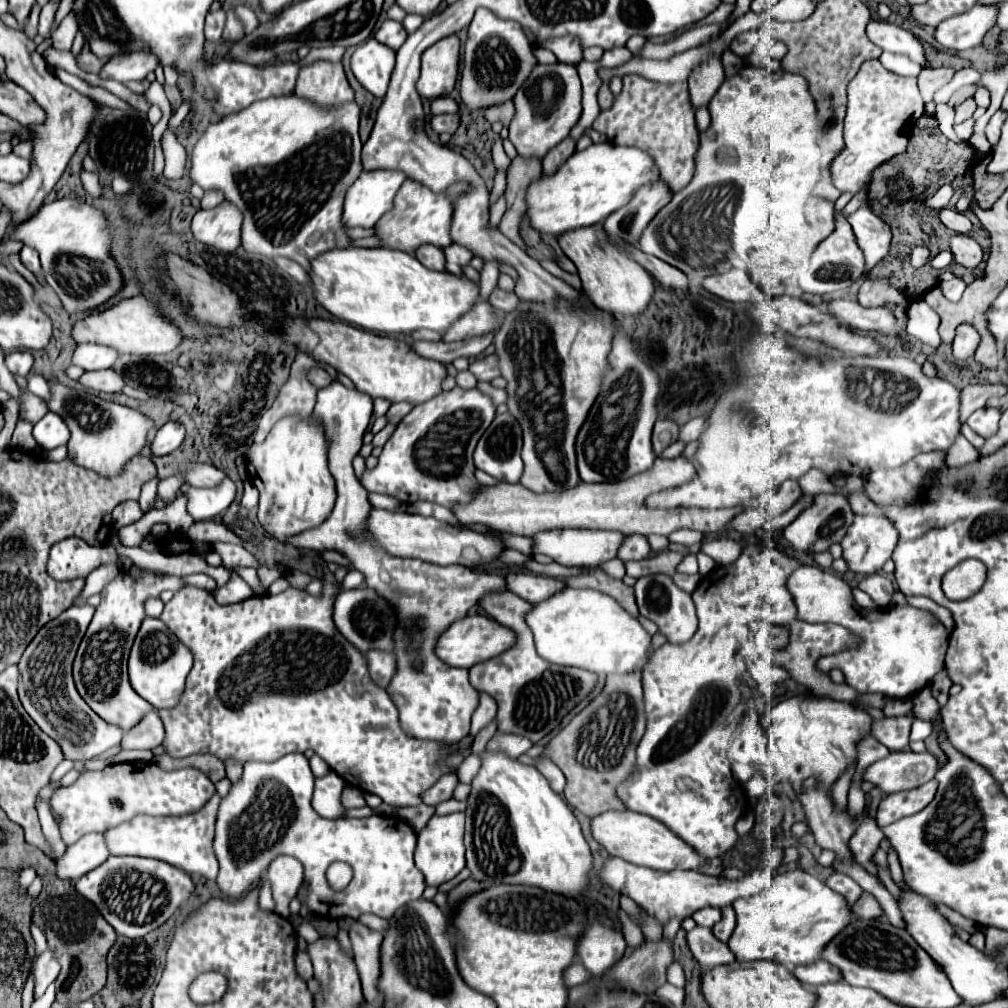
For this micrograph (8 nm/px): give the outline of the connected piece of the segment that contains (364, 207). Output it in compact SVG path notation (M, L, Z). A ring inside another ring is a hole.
M398 170L362 172L346 192L342 222L350 228L374 228L394 208L394 196L404 180L406 174Z

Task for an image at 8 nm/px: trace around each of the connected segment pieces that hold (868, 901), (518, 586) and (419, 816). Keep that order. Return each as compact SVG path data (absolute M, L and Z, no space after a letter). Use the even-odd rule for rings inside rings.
M862 892L862 898L858 898L858 902L854 904L854 914L858 916L858 918L878 918L878 916L882 916L884 912L882 912L882 908L880 908L880 904L876 902L876 898L870 894L870 892Z
M510 574L506 576L506 582L510 586L508 588L510 592L518 594L520 598L532 604L552 598L566 586L562 580L556 580L550 576L534 576L534 574Z
M420 804L418 808L412 806L412 808L398 808L398 816L402 820L406 820L414 832L420 832L426 822L434 816L434 808L432 806L426 806L426 804Z

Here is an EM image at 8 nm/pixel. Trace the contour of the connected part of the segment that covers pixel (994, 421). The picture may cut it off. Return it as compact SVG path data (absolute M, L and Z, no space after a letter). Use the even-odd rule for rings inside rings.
M980 408L966 420L966 424L974 428L982 438L990 438L998 432L998 420L1000 412L996 408Z

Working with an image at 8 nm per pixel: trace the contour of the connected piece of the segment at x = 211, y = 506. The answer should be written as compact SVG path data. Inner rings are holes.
M228 476L214 488L190 488L186 492L190 516L196 522L220 516L233 502L236 490L235 483Z

